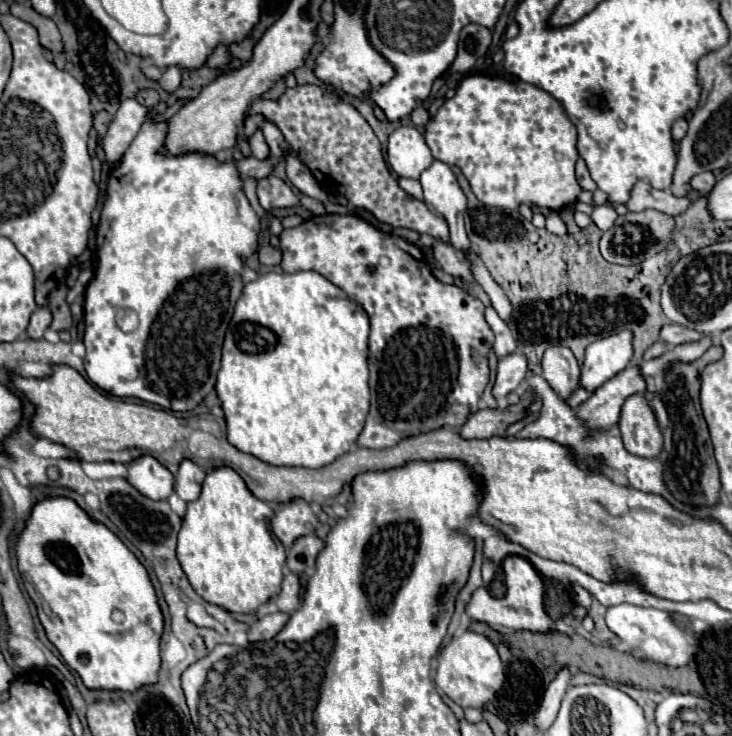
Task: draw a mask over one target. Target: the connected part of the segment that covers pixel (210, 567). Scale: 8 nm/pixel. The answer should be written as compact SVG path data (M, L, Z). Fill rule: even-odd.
M220 466L206 474L202 482L202 494L198 500L188 502L186 514L182 518L182 530L178 532L178 562L182 564L182 570L186 572L198 596L202 596L210 604L222 606L228 612L240 614L256 612L258 606L278 594L280 582L284 578L282 566L286 562L286 552L272 534L272 516L274 510L270 508L270 504L256 498L236 470Z

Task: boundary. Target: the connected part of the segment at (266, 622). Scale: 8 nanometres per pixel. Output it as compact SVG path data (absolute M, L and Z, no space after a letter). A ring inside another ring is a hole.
M276 612L276 614L268 614L268 616L260 618L256 624L252 624L248 628L248 640L260 642L260 640L274 638L274 634L278 634L278 630L282 630L286 620L288 620L288 616L284 612Z

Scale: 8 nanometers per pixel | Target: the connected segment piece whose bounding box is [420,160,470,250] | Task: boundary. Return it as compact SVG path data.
M436 160L422 172L420 184L424 188L424 200L448 220L450 242L454 242L454 246L462 246L462 250L470 250L464 222L468 200L450 166Z

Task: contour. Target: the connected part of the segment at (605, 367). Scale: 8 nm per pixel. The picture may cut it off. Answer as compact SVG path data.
M622 330L608 338L596 340L586 348L580 384L594 392L606 380L622 372L632 360L632 330Z

